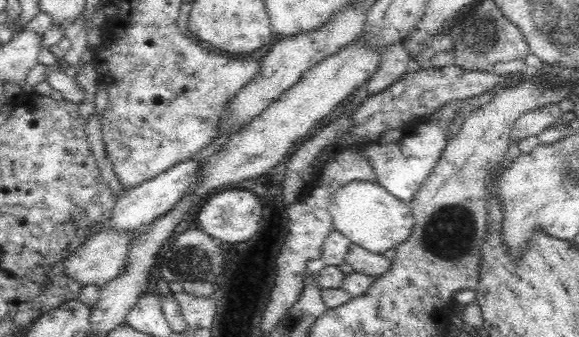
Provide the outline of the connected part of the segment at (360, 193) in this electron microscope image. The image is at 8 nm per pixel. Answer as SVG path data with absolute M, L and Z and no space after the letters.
M356 181L340 187L328 201L328 210L334 229L345 235L352 244L376 254L403 243L414 226L410 204L401 201L377 182Z

